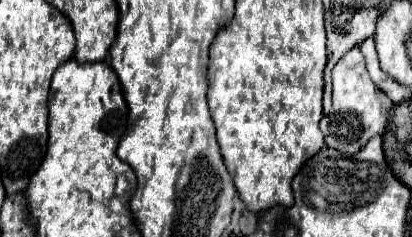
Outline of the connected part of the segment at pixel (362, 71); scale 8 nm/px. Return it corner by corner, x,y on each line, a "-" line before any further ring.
353,48
333,68
333,108
321,118
325,144
353,156
353,152
359,152
375,134
381,136
385,132
391,106
393,102
371,82
361,50

